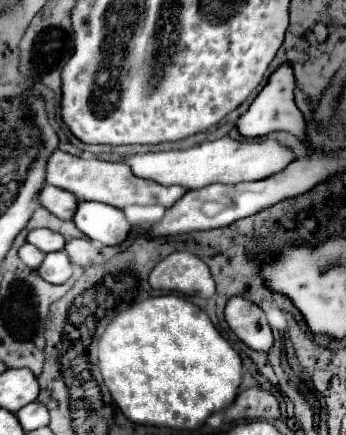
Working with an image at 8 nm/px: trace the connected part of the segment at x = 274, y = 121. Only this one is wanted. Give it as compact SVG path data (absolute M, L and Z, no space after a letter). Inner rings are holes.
M281 64L267 80L267 84L263 86L263 90L257 94L257 98L251 102L249 110L237 120L237 128L243 136L251 136L251 138L257 138L257 136L265 136L265 134L271 134L271 132L277 132L277 130L283 130L283 132L289 132L293 134L297 140L301 140L303 144L309 144L307 142L307 120L303 118L301 110L295 106L293 102L293 88L295 88L295 76L293 76L293 68L291 64Z

